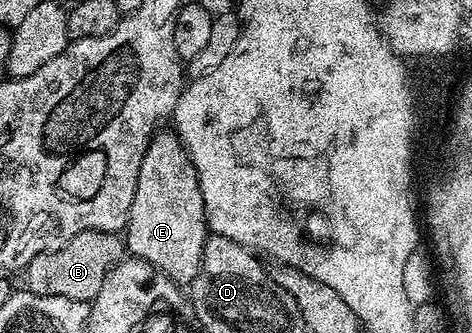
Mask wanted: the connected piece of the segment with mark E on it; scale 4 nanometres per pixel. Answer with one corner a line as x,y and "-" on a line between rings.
155,133
144,152
144,160
140,166
140,176
136,184
136,196
130,209
130,220
124,231
127,251
135,257
152,263
157,270
168,275
174,283
190,284
202,269
202,253
207,237
206,205
200,190
198,169
194,167
194,161
191,160
186,145
182,143
177,133

